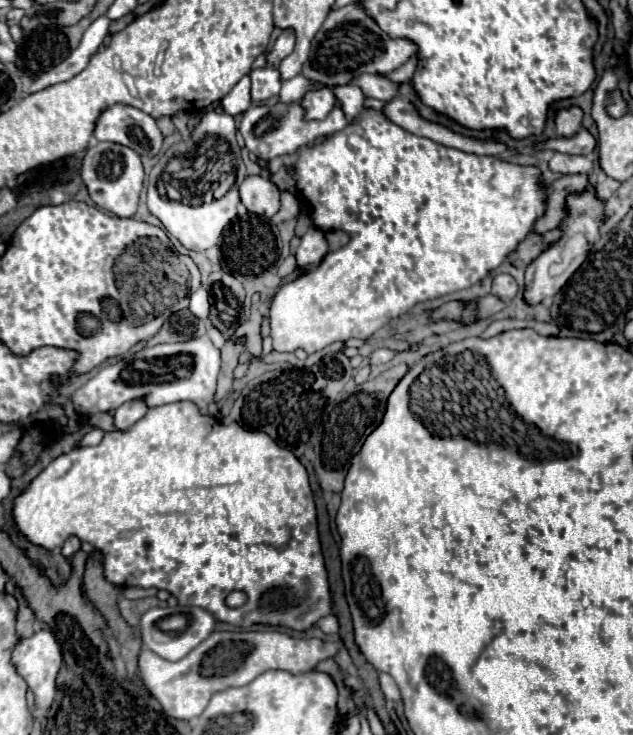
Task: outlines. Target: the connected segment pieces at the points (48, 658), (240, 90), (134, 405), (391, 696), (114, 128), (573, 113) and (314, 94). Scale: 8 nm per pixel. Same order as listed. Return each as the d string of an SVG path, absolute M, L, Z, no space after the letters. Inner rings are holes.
M38 631L28 639L20 639L10 655L12 665L16 667L18 675L28 683L28 687L34 691L36 697L35 709L32 712L34 718L45 714L50 709L52 701L54 701L54 693L56 693L56 677L62 665L62 651L60 645L56 641L56 637L50 631Z
M248 75L242 77L240 83L220 103L222 103L224 111L232 117L238 117L238 115L246 113L252 105L252 101L250 101L250 77Z
M144 397L126 401L124 405L120 405L120 407L116 409L116 413L114 413L114 425L116 425L118 429L128 429L128 427L132 427L136 421L140 421L146 413L148 413L148 405L146 405Z
M388 673L380 675L380 687L382 687L382 693L384 693L388 703L398 703L400 701L400 691L398 691L396 683L392 681L392 677Z
M126 105L106 109L96 123L94 135L98 141L126 145L140 157L156 157L164 143L156 121L144 111Z
M580 107L560 109L556 115L556 137L574 137L582 127L582 111Z
M322 85L316 89L306 91L306 95L300 99L300 105L304 109L304 119L324 119L334 107L340 107L340 99L334 93L334 87Z

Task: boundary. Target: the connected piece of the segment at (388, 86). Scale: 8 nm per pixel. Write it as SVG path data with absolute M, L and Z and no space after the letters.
M362 73L358 77L352 77L348 85L360 87L364 97L374 97L374 99L380 99L380 101L388 101L388 99L396 97L396 89L398 89L384 75L370 75L370 73Z

